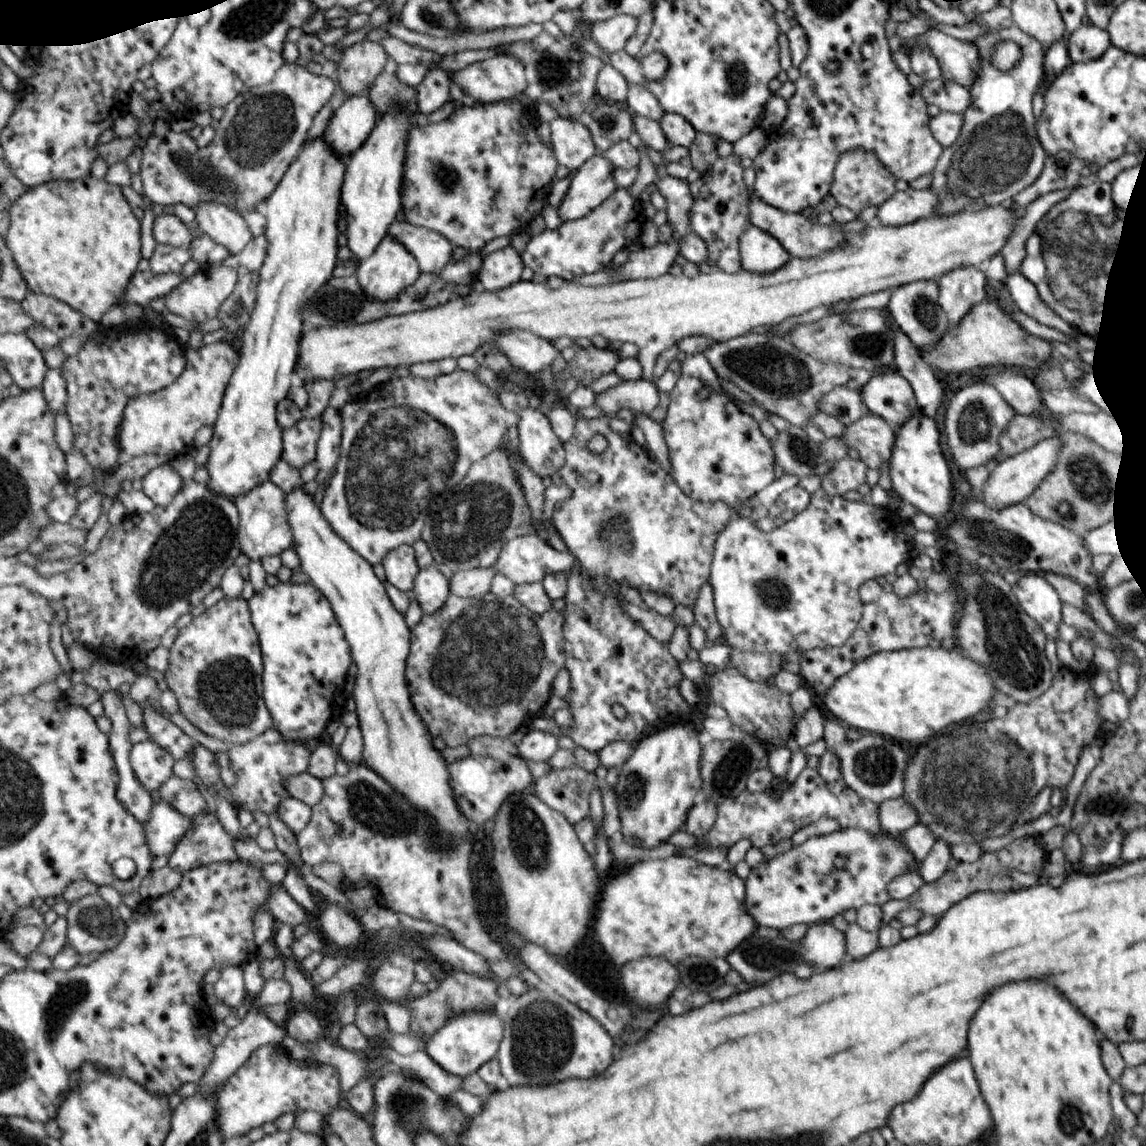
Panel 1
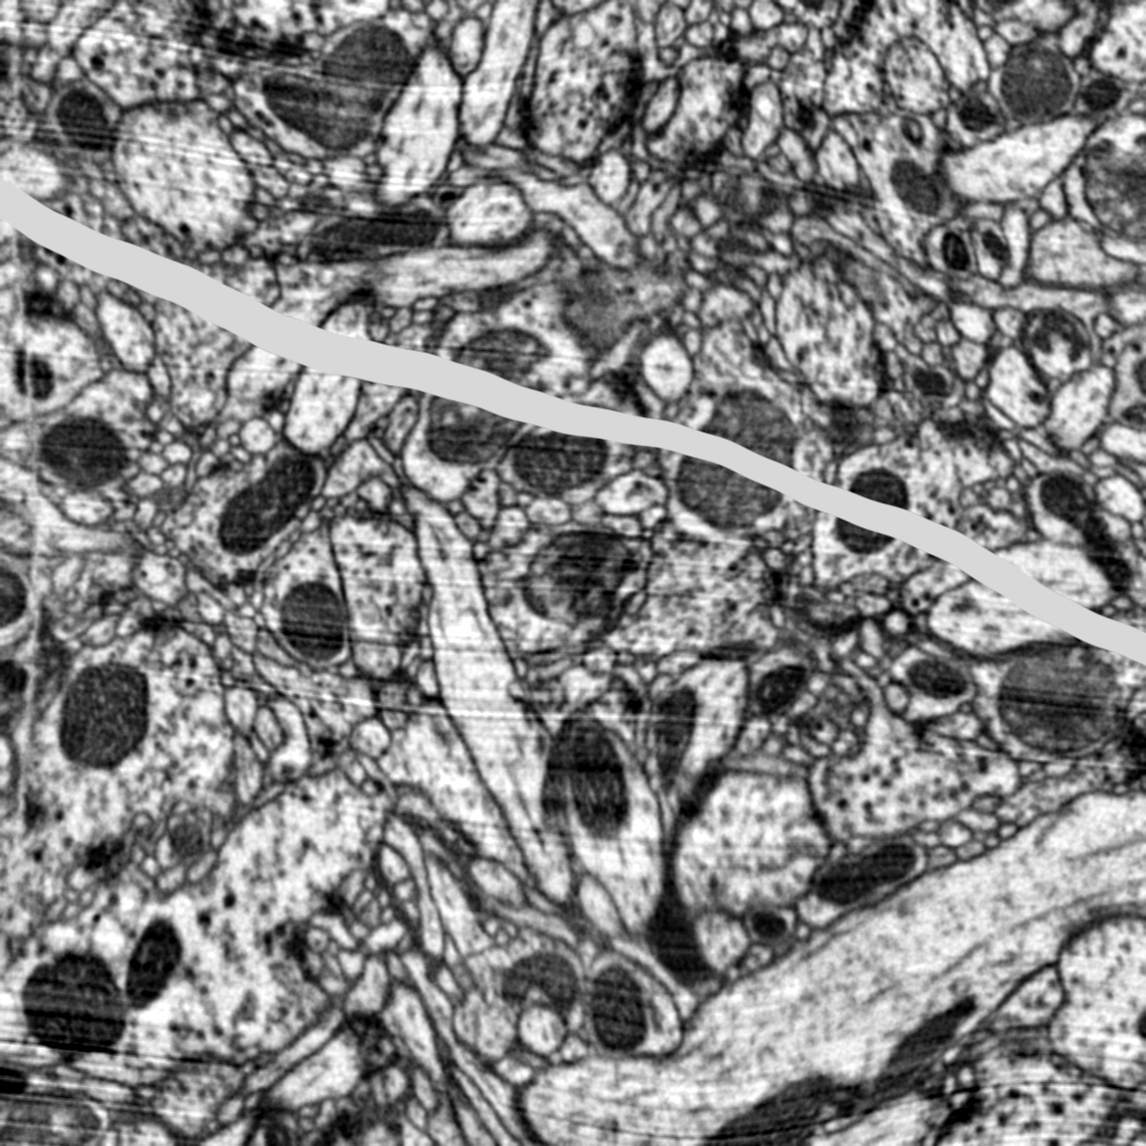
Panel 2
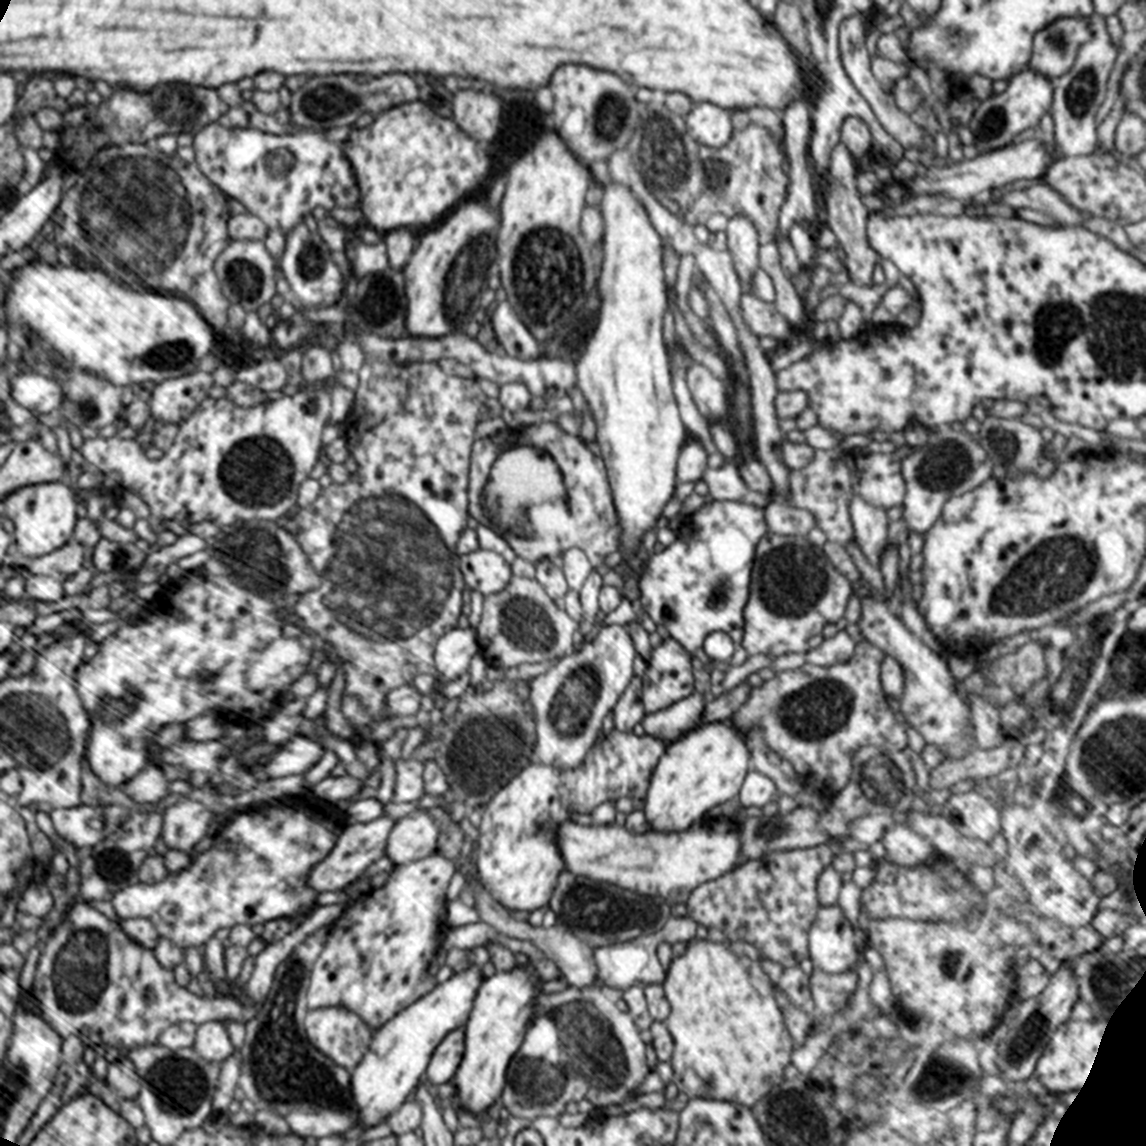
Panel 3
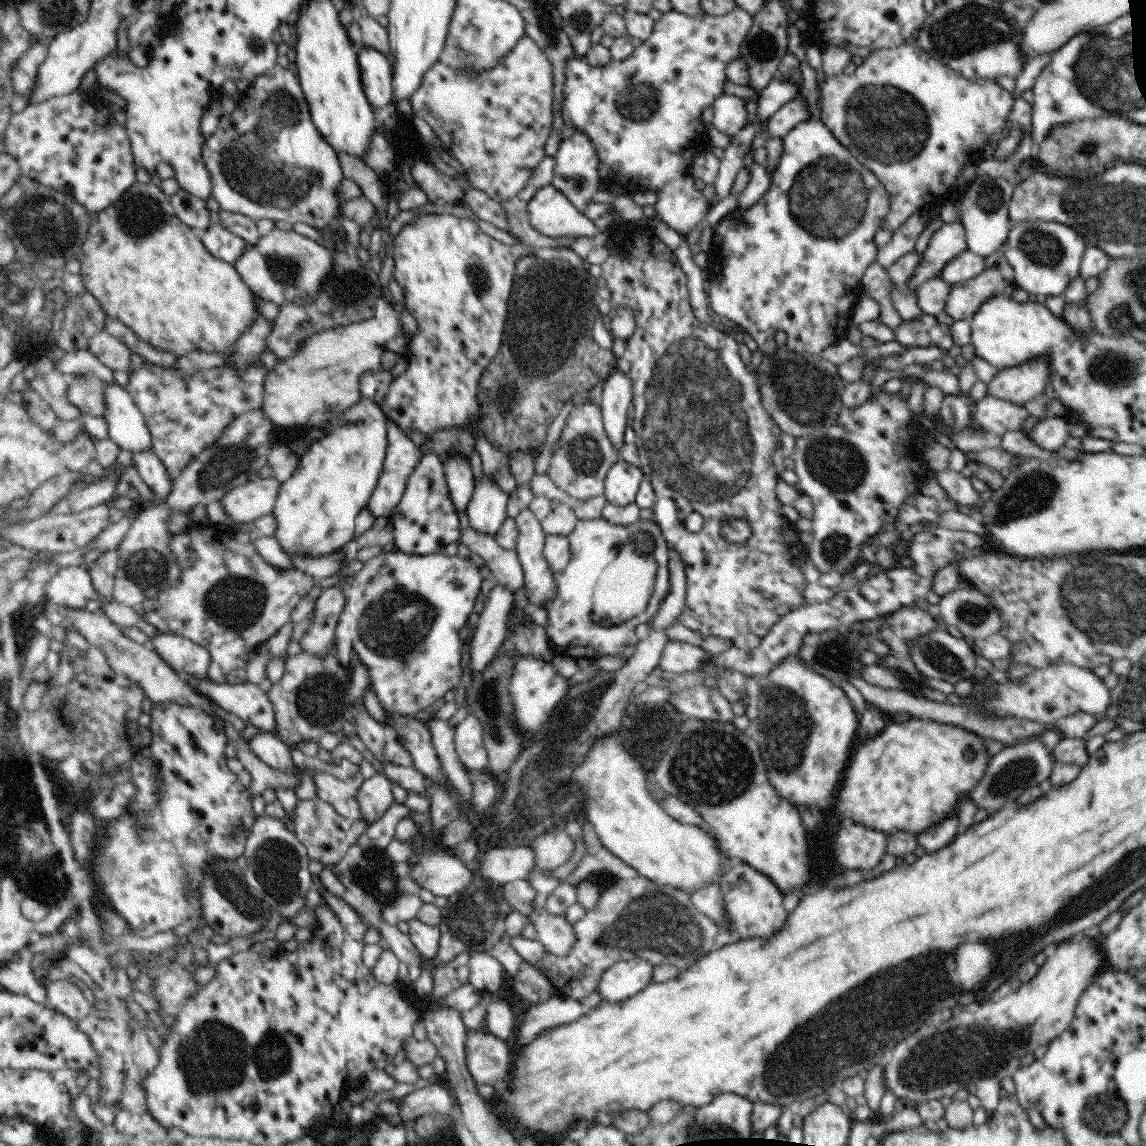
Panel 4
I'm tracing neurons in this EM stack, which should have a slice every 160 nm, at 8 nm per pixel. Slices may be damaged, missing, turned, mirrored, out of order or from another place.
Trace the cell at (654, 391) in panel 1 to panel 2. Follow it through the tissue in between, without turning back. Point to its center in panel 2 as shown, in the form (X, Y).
(724, 303)

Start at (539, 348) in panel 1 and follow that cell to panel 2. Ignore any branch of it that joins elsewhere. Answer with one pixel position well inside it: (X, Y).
(600, 226)

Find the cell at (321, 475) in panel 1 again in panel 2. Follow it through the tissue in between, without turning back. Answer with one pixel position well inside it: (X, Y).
(404, 418)

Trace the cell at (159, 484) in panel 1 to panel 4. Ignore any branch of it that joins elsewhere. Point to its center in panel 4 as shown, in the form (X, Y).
(256, 500)

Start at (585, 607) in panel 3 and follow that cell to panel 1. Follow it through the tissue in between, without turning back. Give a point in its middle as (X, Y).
(402, 566)

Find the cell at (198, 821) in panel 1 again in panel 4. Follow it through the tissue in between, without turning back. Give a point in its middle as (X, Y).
(269, 747)

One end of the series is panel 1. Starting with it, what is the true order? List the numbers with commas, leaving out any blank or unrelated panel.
1, 2, 3, 4

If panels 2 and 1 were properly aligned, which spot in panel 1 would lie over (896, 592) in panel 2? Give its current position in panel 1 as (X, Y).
(816, 673)

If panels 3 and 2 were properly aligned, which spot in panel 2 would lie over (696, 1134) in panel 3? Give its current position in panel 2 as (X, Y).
(178, 71)

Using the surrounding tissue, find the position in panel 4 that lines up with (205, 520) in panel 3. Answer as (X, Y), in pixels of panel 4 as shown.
(846, 395)

